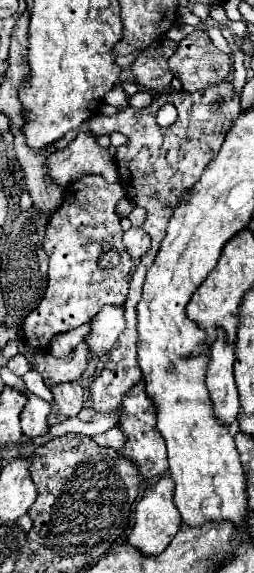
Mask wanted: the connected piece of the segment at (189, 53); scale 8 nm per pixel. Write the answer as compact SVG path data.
M196 29L194 33L186 35L180 43L178 43L178 49L174 51L174 55L168 59L168 67L170 67L170 73L180 79L182 83L182 89L188 91L188 93L194 93L194 91L200 91L204 87L210 87L214 83L222 83L230 71L232 71L232 55L216 49L208 37L206 31L202 29Z

